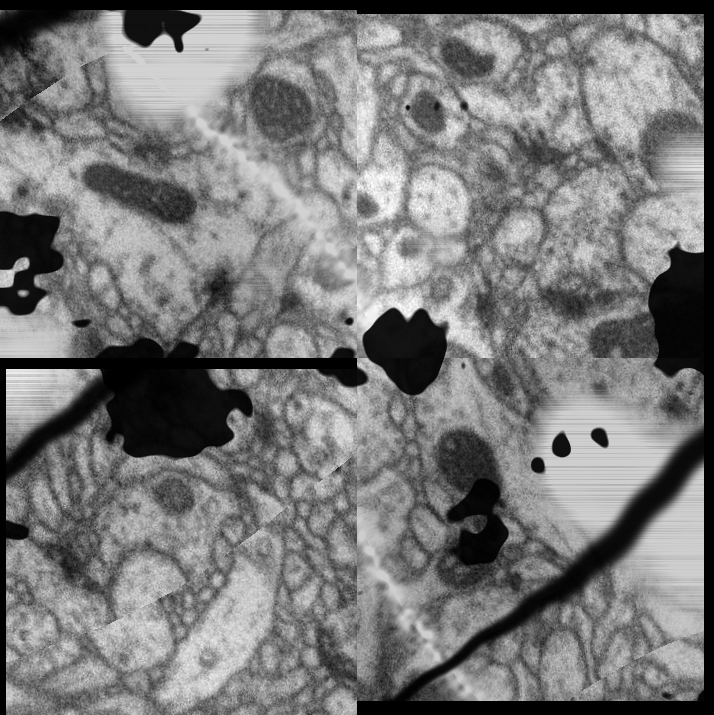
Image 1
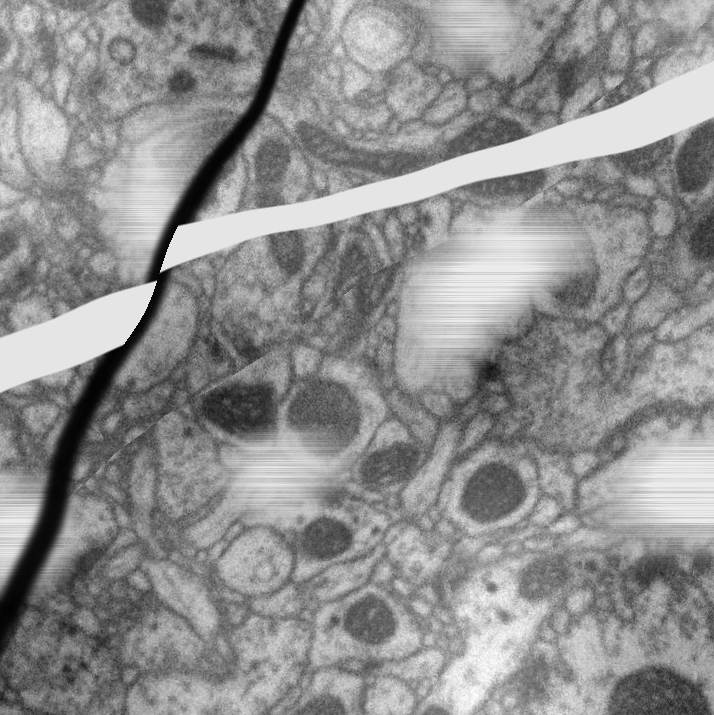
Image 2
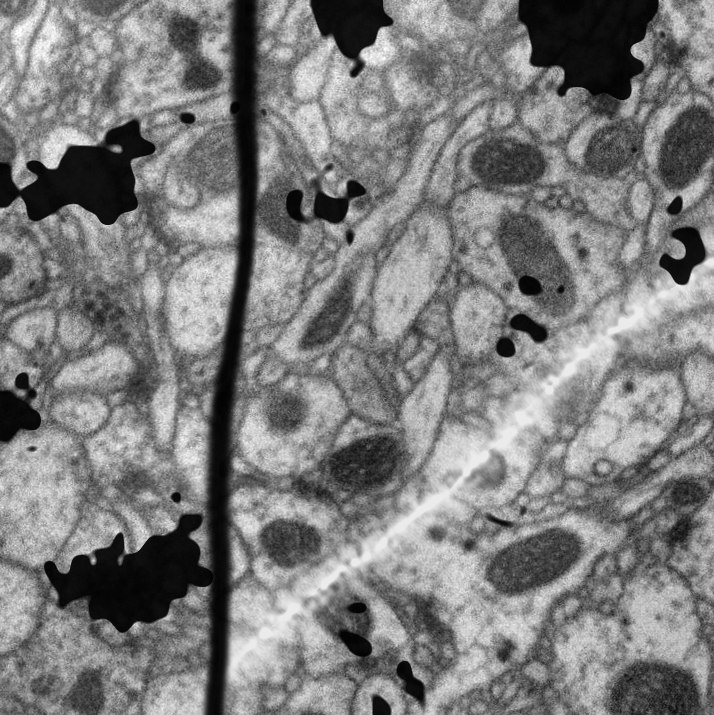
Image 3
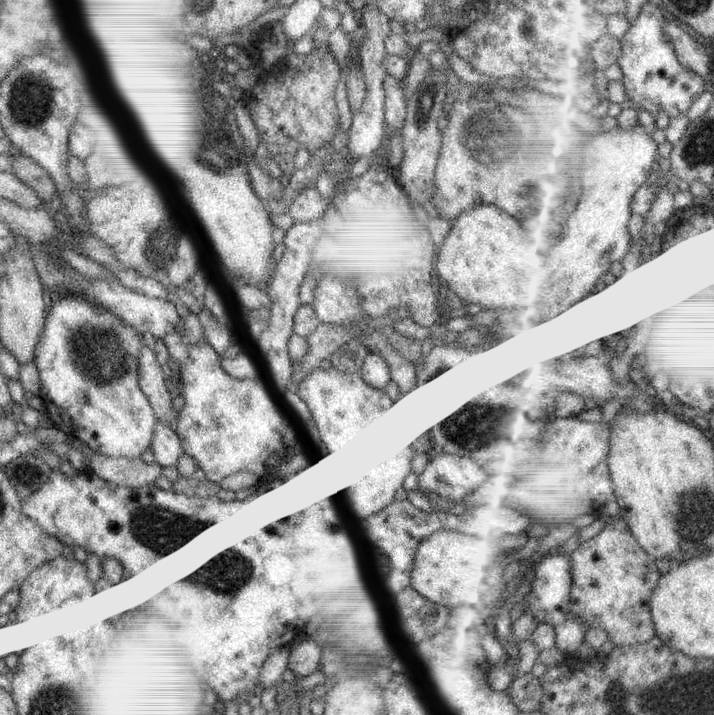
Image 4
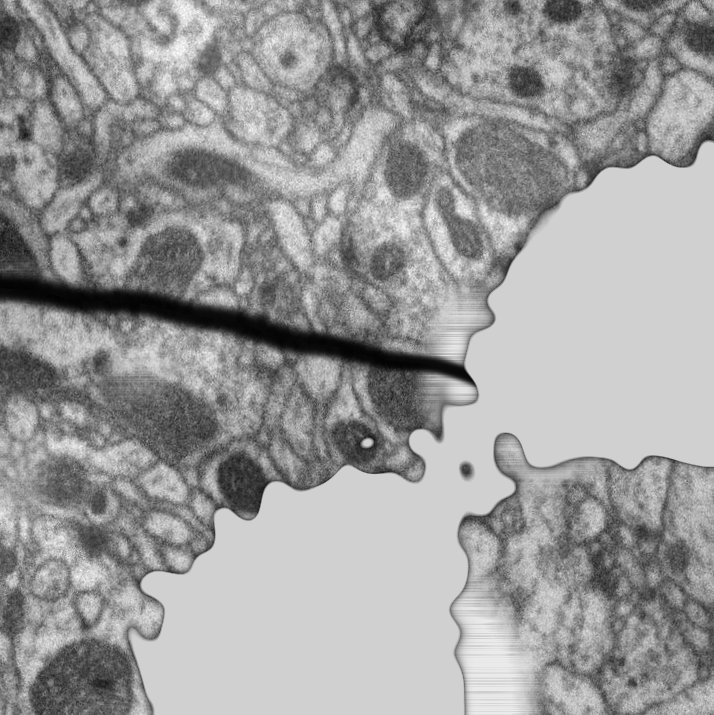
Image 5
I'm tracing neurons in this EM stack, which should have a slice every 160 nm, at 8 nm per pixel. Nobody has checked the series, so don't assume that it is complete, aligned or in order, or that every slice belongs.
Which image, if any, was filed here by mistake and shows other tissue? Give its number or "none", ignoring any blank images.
none

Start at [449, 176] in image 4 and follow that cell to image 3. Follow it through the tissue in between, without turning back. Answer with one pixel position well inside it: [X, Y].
[231, 159]

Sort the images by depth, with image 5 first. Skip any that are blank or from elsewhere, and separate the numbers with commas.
5, 2, 3, 4, 1

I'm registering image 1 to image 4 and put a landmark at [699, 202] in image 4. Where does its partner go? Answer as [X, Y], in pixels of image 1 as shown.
[352, 591]

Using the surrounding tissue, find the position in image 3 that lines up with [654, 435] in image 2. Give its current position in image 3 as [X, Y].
[635, 413]

